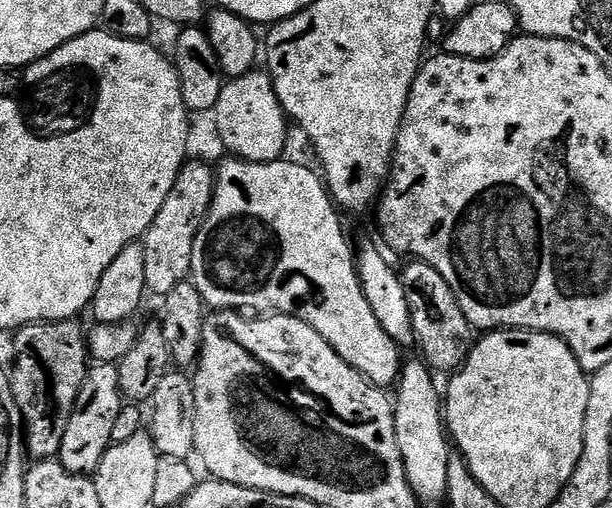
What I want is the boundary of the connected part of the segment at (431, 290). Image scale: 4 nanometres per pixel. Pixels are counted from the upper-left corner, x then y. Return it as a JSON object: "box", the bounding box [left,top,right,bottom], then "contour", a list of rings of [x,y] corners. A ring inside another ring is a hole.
{"box":[399,260,475,376],"contour":[[[409,260],[406,263],[405,267],[400,267],[399,273],[403,284],[403,292],[407,292],[407,308],[411,308],[411,324],[413,325],[415,344],[425,353],[423,355],[424,361],[434,371],[440,372],[442,370],[445,376],[452,375],[460,370],[469,353],[473,351],[475,341],[473,323],[467,320],[451,284],[447,284],[447,280],[443,280],[443,276],[439,276],[439,272],[435,272],[435,268],[431,268],[431,264],[416,260]]]}

